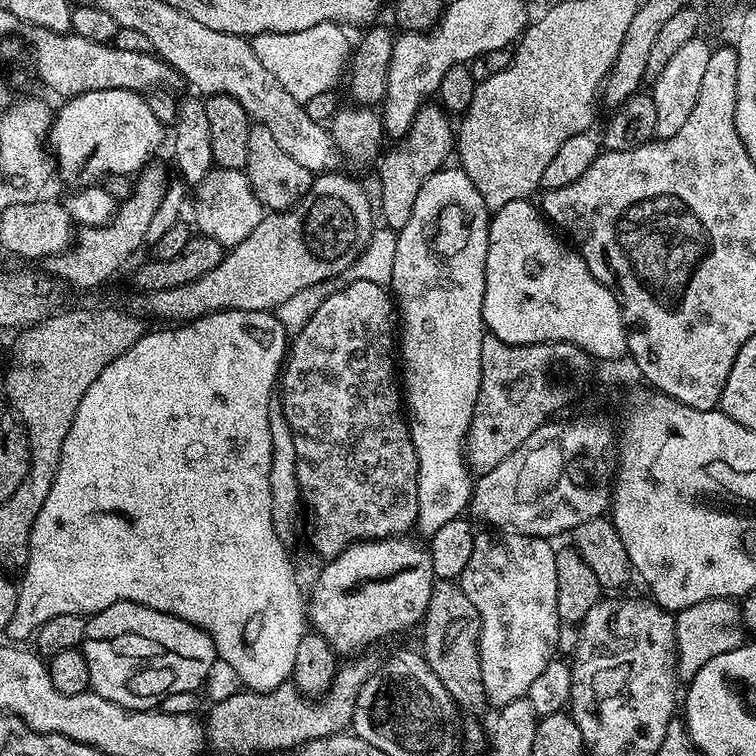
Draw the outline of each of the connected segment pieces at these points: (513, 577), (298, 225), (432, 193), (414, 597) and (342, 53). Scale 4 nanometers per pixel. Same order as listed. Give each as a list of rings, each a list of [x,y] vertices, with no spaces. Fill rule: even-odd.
[[[482,530],[476,532],[474,554],[470,554],[470,562],[466,562],[466,570],[462,570],[458,583],[461,590],[466,594],[466,598],[470,598],[474,610],[478,610],[478,614],[480,615],[480,669],[482,670],[482,686],[484,687],[484,692],[488,695],[489,705],[499,706],[527,697],[530,685],[537,680],[538,674],[542,674],[542,670],[546,670],[546,666],[557,655],[556,643],[560,640],[562,621],[558,614],[557,549],[555,547],[551,548],[548,545],[551,543],[543,536],[524,536],[521,532],[511,530],[492,530],[488,532],[482,532]]]
[[[337,170],[317,175],[310,190],[306,190],[306,194],[300,197],[293,208],[288,208],[285,212],[265,214],[258,226],[250,230],[248,237],[242,238],[242,242],[225,251],[222,262],[218,262],[218,266],[214,266],[210,274],[186,286],[174,286],[170,290],[147,293],[143,297],[143,311],[149,317],[152,315],[164,320],[160,322],[187,322],[208,316],[211,312],[226,310],[271,312],[279,308],[282,302],[286,302],[286,298],[294,298],[294,294],[302,290],[323,285],[323,280],[332,280],[343,272],[345,275],[373,238],[374,200],[373,197],[372,200],[368,197],[367,190],[358,181],[351,180],[342,173],[343,171]]]
[[[445,166],[422,182],[422,190],[418,190],[418,198],[414,198],[410,222],[396,232],[390,292],[399,319],[400,316],[404,319],[404,325],[398,328],[398,356],[402,361],[402,392],[406,397],[408,432],[418,458],[418,518],[415,527],[421,528],[428,538],[446,526],[446,522],[461,519],[472,503],[474,476],[466,459],[466,441],[474,406],[478,402],[482,374],[482,342],[486,335],[482,306],[486,290],[489,223],[490,209],[486,202],[482,202],[478,186],[470,182],[463,168]]]
[[[411,535],[362,540],[323,565],[306,604],[311,627],[337,654],[360,654],[375,640],[404,632],[423,621],[434,587],[427,547]]]
[[[322,22],[310,30],[297,32],[267,32],[251,37],[250,43],[258,62],[278,78],[280,85],[298,101],[306,101],[323,92],[333,91],[336,79],[341,79],[350,60],[350,40],[336,22]]]

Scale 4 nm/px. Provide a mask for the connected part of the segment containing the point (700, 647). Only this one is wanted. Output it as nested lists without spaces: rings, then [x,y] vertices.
[[[715,596],[710,600],[694,602],[694,606],[686,606],[675,613],[676,617],[676,667],[681,681],[691,680],[710,658],[718,658],[718,654],[726,654],[746,642],[746,629],[742,623],[742,608],[735,599]]]

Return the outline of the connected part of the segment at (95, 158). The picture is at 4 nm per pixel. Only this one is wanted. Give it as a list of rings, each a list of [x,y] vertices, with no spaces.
[[[94,90],[93,92],[84,92],[80,96],[73,96],[65,99],[64,104],[58,111],[53,115],[52,118],[52,131],[50,133],[50,152],[54,157],[55,167],[69,180],[72,186],[80,185],[95,185],[97,182],[103,181],[109,176],[125,176],[131,177],[133,174],[139,173],[141,169],[145,167],[153,159],[152,156],[156,152],[156,147],[160,144],[160,139],[163,138],[164,132],[166,136],[165,125],[160,124],[158,118],[154,116],[153,111],[150,110],[150,106],[147,105],[146,99],[141,93],[131,92],[130,90]]]

